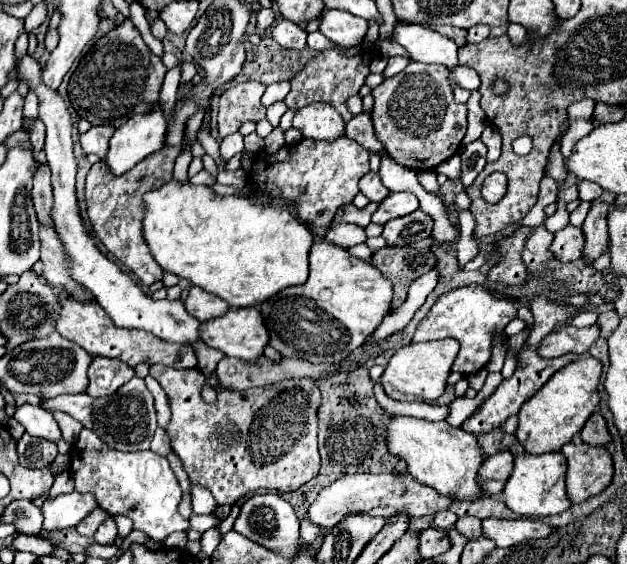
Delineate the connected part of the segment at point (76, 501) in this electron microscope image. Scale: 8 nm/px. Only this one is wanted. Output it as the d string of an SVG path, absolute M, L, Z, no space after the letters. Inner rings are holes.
M62 494L50 502L44 502L44 530L64 530L74 528L84 520L94 508L98 508L96 498L92 494Z

